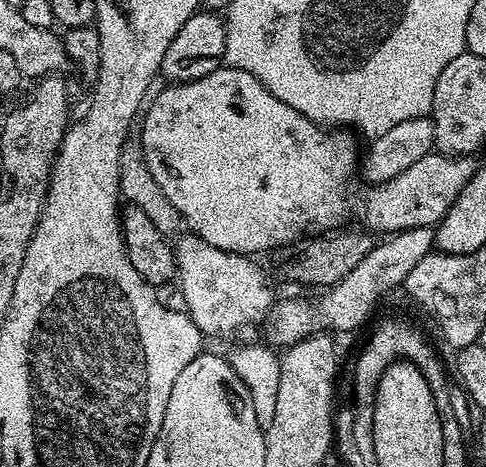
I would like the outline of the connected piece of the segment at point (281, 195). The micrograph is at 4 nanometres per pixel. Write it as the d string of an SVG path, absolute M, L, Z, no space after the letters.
M221 66L197 80L191 80L185 84L172 82L164 87L168 88L162 89L157 94L156 101L152 105L149 103L143 113L144 125L140 128L138 143L140 149L144 151L146 166L150 166L150 174L154 174L154 182L162 186L162 194L166 194L170 206L174 206L174 210L180 215L181 221L191 235L201 236L207 244L218 246L218 250L223 252L236 252L239 256L255 257L256 252L268 252L271 248L280 248L283 244L294 243L299 236L320 234L336 226L331 224L336 224L340 220L340 207L344 204L340 195L344 192L344 183L351 178L352 171L355 168L357 171L358 168L357 137L351 131L325 130L310 118L298 114L294 106L286 106L286 102L278 102L278 98L274 98L274 94L270 94L270 90L266 90L266 86L262 86L262 82L258 82L258 78L254 78L254 74L246 70Z

